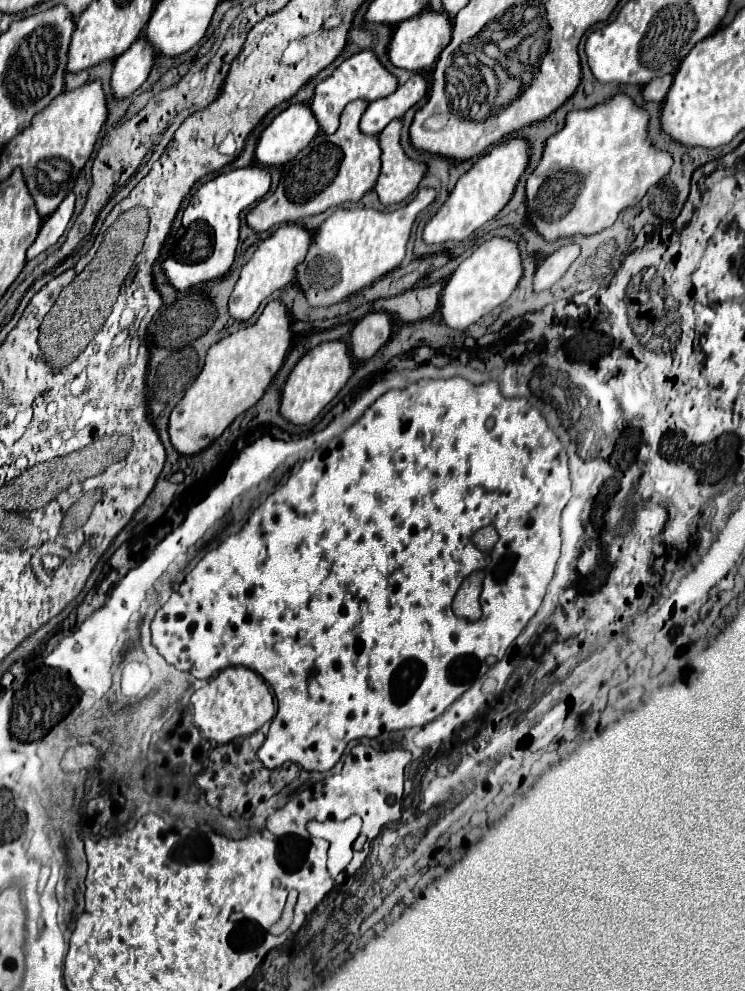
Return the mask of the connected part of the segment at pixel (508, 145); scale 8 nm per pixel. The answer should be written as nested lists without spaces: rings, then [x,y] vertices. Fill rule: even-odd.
[[[523,138],[507,140],[495,146],[487,156],[479,158],[455,184],[453,192],[445,200],[445,204],[437,210],[437,214],[427,222],[423,230],[425,244],[439,244],[447,240],[465,240],[469,238],[479,226],[495,218],[501,208],[511,200],[515,186],[525,172],[529,162],[529,146]]]

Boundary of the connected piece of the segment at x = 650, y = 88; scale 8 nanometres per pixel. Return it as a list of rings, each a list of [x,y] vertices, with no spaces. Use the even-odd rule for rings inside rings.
[[[667,74],[667,76],[661,76],[661,78],[655,78],[651,80],[649,84],[643,86],[641,94],[645,100],[651,100],[651,102],[661,102],[665,96],[667,96],[667,88],[671,86],[673,82],[673,76]]]

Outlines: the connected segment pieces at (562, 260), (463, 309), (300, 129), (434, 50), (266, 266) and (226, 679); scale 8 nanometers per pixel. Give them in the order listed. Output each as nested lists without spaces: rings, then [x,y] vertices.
[[[573,242],[561,246],[551,256],[547,256],[537,266],[537,272],[533,276],[533,290],[541,292],[541,290],[547,290],[549,286],[553,286],[565,274],[565,270],[571,266],[571,262],[577,256],[579,256],[579,246],[573,244]]]
[[[507,238],[485,240],[469,258],[465,258],[457,270],[449,276],[441,294],[441,316],[449,328],[465,330],[493,308],[503,304],[515,290],[519,278],[523,276],[521,256],[515,242]]]
[[[291,104],[263,130],[255,158],[261,166],[291,162],[319,132],[319,124],[307,104]]]
[[[425,10],[419,16],[413,16],[411,20],[405,20],[397,26],[393,40],[389,44],[389,60],[405,70],[411,72],[419,72],[419,70],[429,70],[439,54],[443,52],[443,48],[451,42],[451,20],[449,16],[445,16],[445,12],[433,12],[433,10]]]
[[[287,224],[287,226],[279,226],[267,240],[263,240],[257,250],[253,252],[251,260],[243,266],[239,280],[235,284],[235,290],[229,298],[229,314],[235,320],[249,320],[259,304],[271,296],[275,290],[285,288],[289,282],[295,280],[295,266],[305,258],[307,250],[311,244],[311,234],[309,230],[305,230],[303,226],[297,224]]]
[[[243,666],[225,668],[217,676],[209,678],[199,690],[193,692],[191,706],[195,724],[203,736],[217,744],[227,744],[239,736],[249,736],[251,732],[261,730],[261,726],[275,716],[275,700],[271,688],[255,670]]]

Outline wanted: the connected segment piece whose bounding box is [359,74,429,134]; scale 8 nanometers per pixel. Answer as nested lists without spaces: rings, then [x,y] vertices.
[[[413,74],[393,94],[369,102],[359,128],[365,134],[379,134],[391,120],[401,118],[413,104],[417,104],[427,94],[427,88],[427,80],[421,74]]]

